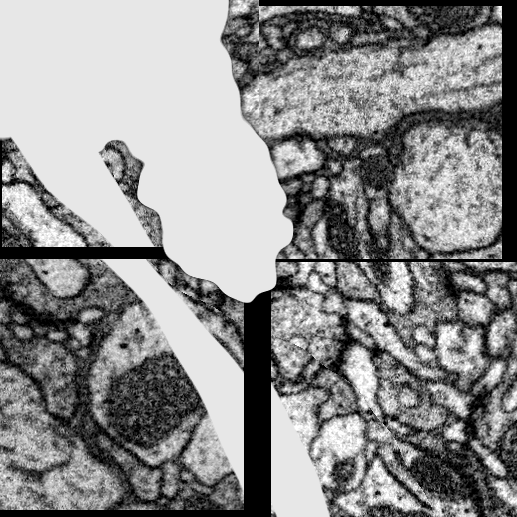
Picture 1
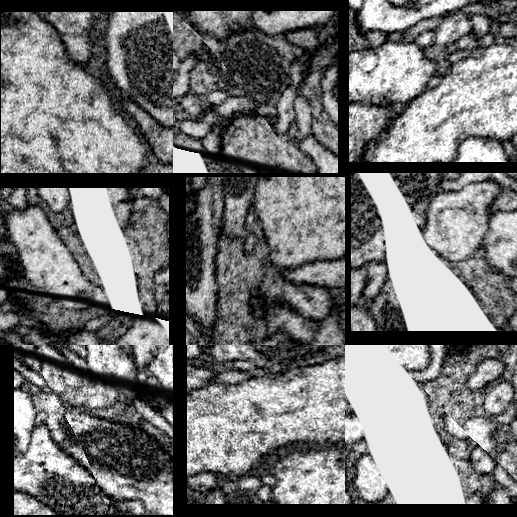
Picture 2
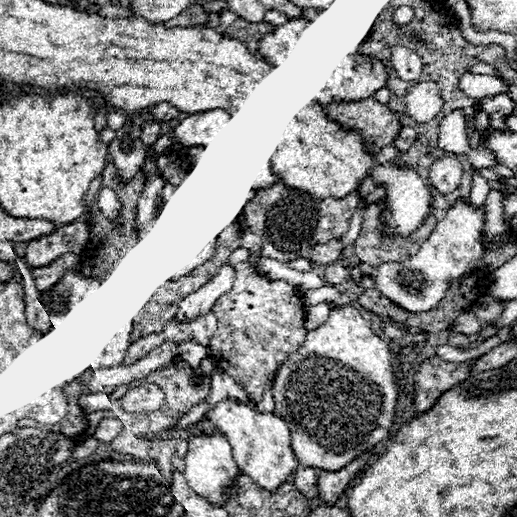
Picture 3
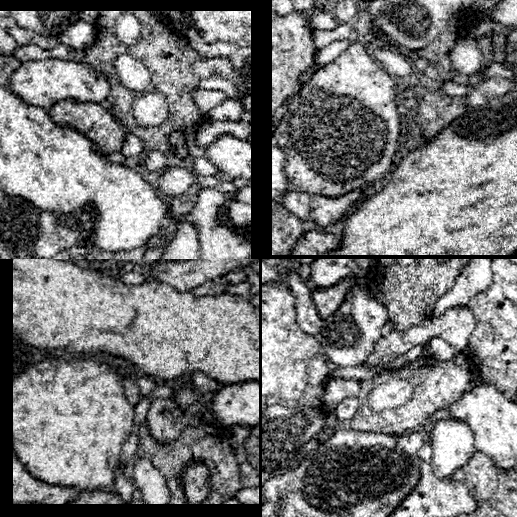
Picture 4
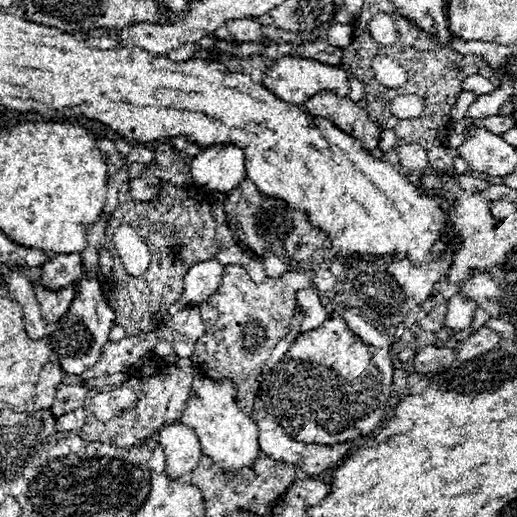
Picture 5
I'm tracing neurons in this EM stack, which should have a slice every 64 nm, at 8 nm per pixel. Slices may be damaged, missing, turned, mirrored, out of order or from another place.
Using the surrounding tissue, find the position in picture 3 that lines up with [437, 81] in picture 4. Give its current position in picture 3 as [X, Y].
[435, 348]

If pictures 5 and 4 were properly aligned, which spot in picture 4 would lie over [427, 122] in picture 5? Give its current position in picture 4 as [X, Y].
[169, 123]

